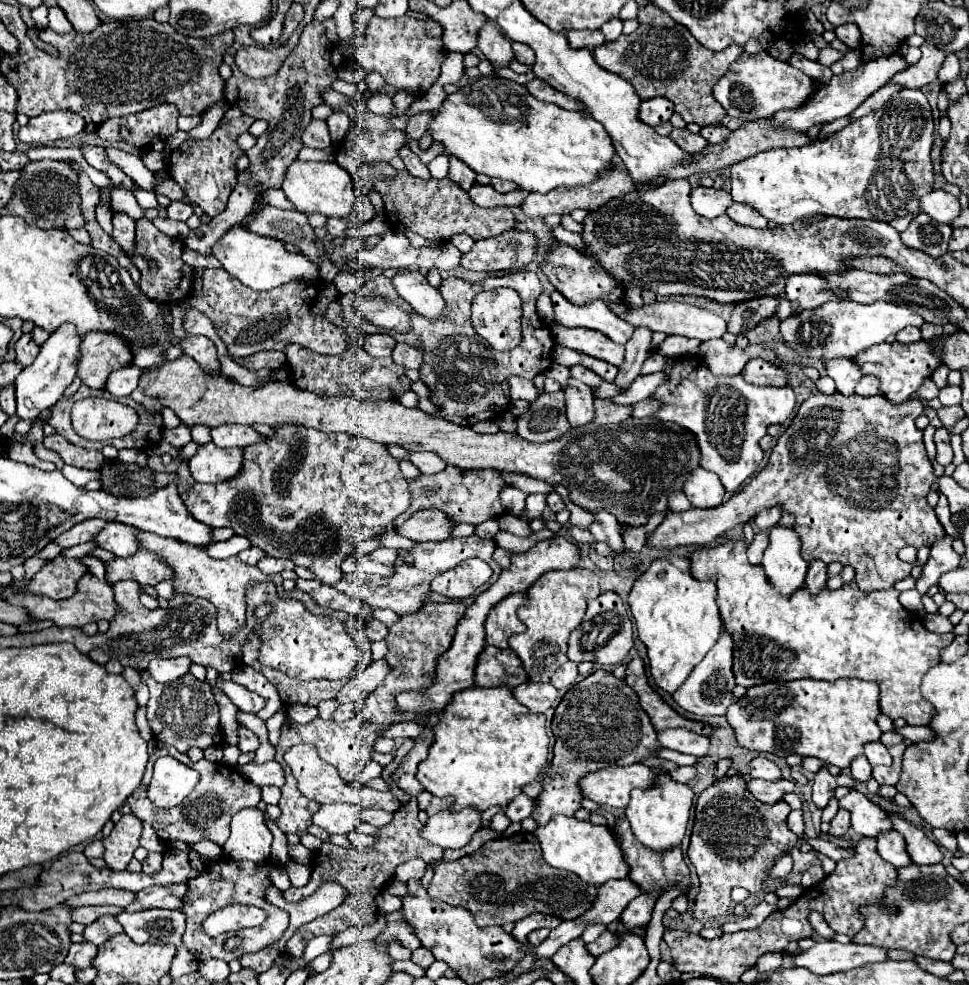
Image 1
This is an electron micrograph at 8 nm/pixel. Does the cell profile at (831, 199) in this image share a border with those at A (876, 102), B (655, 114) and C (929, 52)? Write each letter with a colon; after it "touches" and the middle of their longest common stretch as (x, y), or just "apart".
A: touches (878, 108)
B: apart
C: touches (910, 88)

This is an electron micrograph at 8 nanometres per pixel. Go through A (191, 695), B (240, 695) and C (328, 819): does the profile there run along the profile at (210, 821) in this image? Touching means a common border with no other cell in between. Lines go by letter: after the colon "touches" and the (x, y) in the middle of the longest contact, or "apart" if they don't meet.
A: touches (169, 744)
B: apart
C: apart

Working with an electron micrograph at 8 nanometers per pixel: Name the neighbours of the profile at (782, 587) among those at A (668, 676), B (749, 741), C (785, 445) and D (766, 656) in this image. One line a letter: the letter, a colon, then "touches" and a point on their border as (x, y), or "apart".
A: apart
B: apart
C: touches (799, 545)
D: touches (775, 589)

